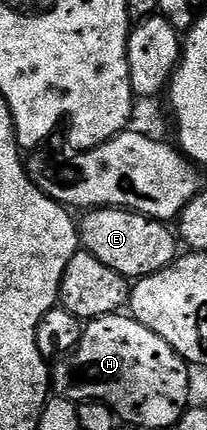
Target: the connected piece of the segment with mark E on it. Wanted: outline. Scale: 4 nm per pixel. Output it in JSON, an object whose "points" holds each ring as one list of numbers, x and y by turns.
{"points":[[98,207,85,215,78,227,83,250,129,281,158,273,178,258,178,235,167,222,122,207]]}

